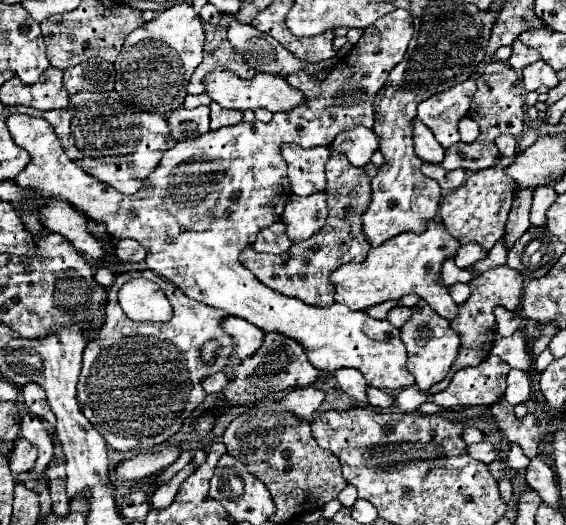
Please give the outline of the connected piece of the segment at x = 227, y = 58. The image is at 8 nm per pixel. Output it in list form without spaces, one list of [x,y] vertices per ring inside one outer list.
[[[223,16],[217,28],[213,28],[211,24],[203,24],[203,30],[207,36],[205,50],[203,50],[205,56],[203,56],[203,62],[195,68],[195,80],[199,80],[199,84],[189,84],[189,88],[191,88],[189,94],[201,94],[203,92],[203,78],[209,72],[213,72],[215,68],[231,70],[231,72],[239,74],[239,78],[245,78],[245,80],[255,76],[255,70],[245,64],[241,54],[227,40],[227,24],[231,20],[233,20],[231,16]]]

